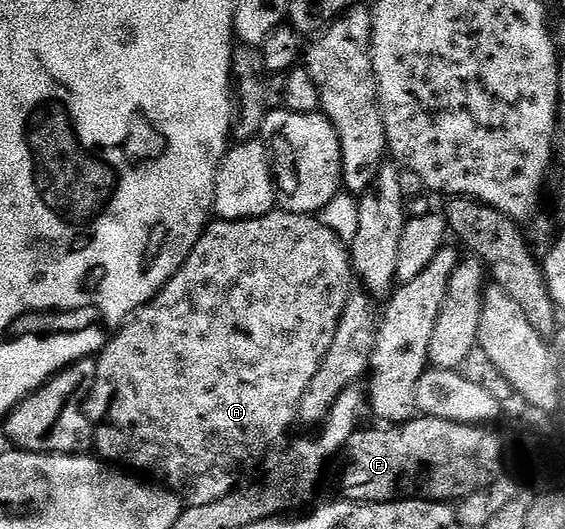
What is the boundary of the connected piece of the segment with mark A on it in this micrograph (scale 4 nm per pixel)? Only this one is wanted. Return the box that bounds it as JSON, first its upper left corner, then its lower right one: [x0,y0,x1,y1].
[85,210,355,506]

